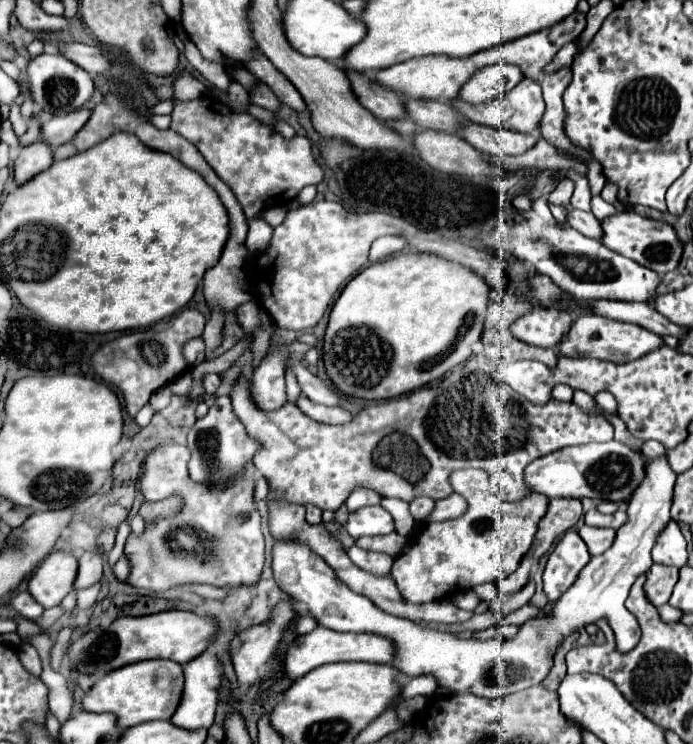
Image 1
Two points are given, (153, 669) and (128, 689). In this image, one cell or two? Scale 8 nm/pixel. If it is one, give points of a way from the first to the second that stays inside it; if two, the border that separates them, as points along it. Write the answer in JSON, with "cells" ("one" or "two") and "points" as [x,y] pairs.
{"cells":"one","points":[[134,674]]}

